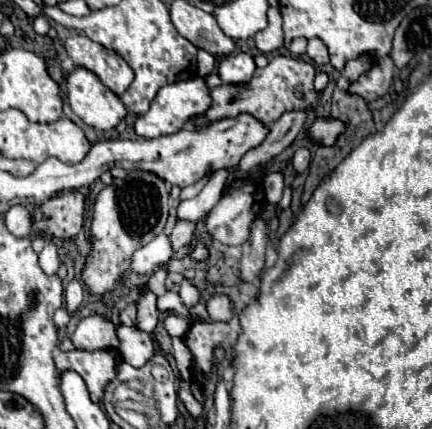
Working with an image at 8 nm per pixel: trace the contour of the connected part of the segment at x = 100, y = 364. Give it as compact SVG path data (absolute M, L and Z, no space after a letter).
M68 351L68 353L58 353L54 357L58 373L64 371L64 367L74 369L76 373L82 375L82 379L88 385L88 391L92 395L94 403L102 401L106 385L116 377L116 365L118 365L118 355L116 351Z

